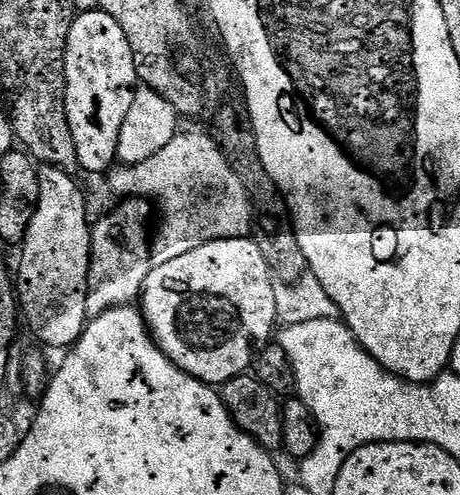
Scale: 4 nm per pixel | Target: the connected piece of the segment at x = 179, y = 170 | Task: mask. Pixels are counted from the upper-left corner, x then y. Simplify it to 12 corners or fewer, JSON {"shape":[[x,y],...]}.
{"shape":[[210,134],[116,166],[117,197],[159,206],[151,262],[250,236],[247,198]]}

